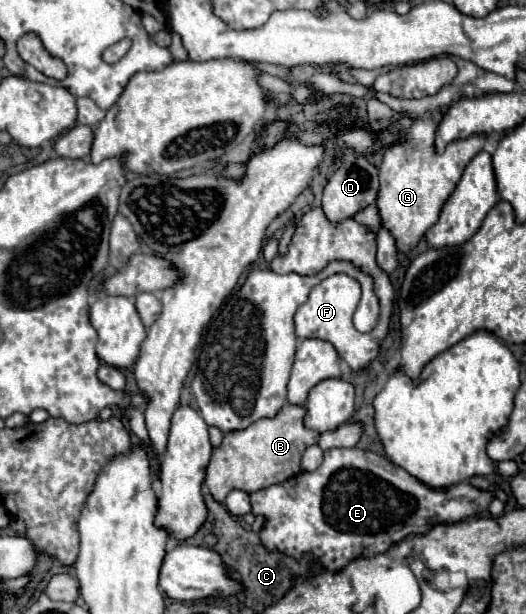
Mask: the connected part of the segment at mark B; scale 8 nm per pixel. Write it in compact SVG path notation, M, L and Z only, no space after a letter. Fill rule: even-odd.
M286 404L274 418L262 418L244 430L226 432L222 444L214 448L206 470L206 486L212 498L224 504L230 490L244 490L250 494L298 476L304 450L318 440L318 432L306 430L306 426L302 426L302 418L302 406Z

